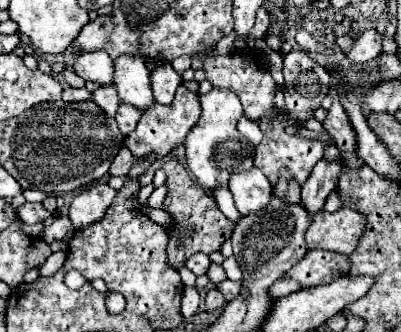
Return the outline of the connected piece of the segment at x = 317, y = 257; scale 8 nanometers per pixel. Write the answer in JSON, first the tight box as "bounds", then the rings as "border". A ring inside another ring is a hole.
{"bounds":[284,250,350,288],"border":[[[308,250],[304,260],[294,264],[292,270],[284,274],[284,280],[292,278],[302,288],[320,286],[320,284],[328,284],[336,278],[346,276],[350,270],[348,264],[350,264],[348,256],[326,252],[326,250]]]}

